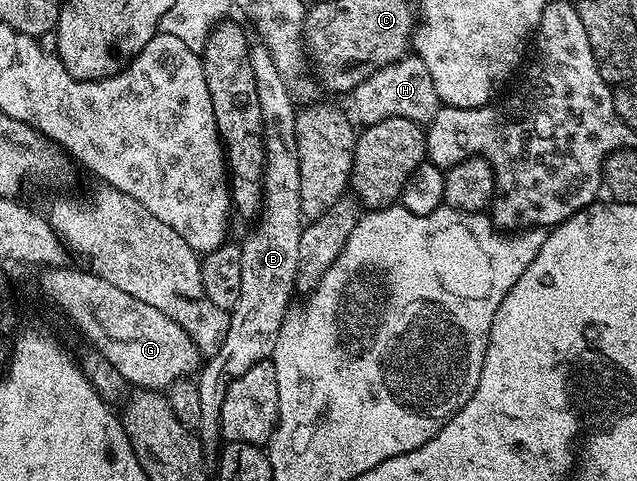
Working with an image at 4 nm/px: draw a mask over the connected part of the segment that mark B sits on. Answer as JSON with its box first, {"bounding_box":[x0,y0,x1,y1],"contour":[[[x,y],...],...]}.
{"bounding_box":[197,45,305,449],"contour":[[[255,45],[251,48],[251,64],[253,65],[253,81],[257,84],[257,102],[261,105],[261,125],[263,126],[263,140],[265,141],[265,165],[263,166],[263,205],[254,220],[251,232],[247,235],[247,240],[242,240],[241,243],[241,297],[237,297],[237,305],[229,313],[231,320],[229,321],[229,329],[225,333],[225,337],[221,341],[221,345],[217,348],[214,355],[210,356],[202,364],[201,370],[197,375],[197,382],[201,395],[201,421],[197,428],[197,434],[204,446],[204,448],[211,449],[215,442],[220,442],[221,436],[219,434],[219,414],[221,407],[225,401],[227,393],[227,384],[234,381],[237,377],[241,377],[241,373],[245,373],[249,369],[253,369],[253,365],[270,360],[271,354],[275,352],[277,345],[277,337],[283,328],[283,320],[287,317],[287,312],[292,306],[291,303],[291,289],[295,289],[297,285],[297,278],[299,275],[299,254],[301,253],[301,233],[305,226],[305,220],[301,213],[301,169],[299,168],[299,158],[295,152],[295,112],[297,110],[296,100],[292,99],[287,82],[281,77],[280,71],[277,70],[277,65],[273,62],[273,57],[269,53],[269,49],[262,45]]]}

